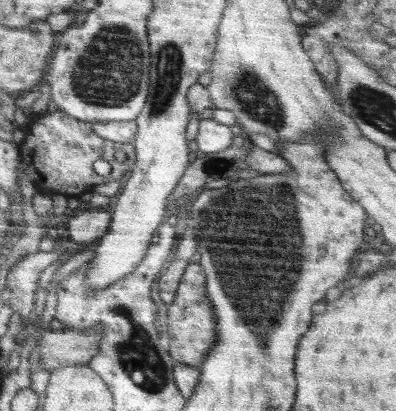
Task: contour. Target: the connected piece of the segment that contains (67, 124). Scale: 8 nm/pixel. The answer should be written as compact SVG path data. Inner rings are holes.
M64 110L47 111L33 116L30 128L25 129L25 132L26 139L21 143L19 182L30 179L41 193L80 197L86 192L114 188L126 173L133 171L137 162L137 147L133 142L117 142L102 137L94 130L92 122L76 119ZM118 150L128 155L126 161L116 159ZM100 159L107 160L113 166L113 171L107 177L99 175L94 169L94 163Z

